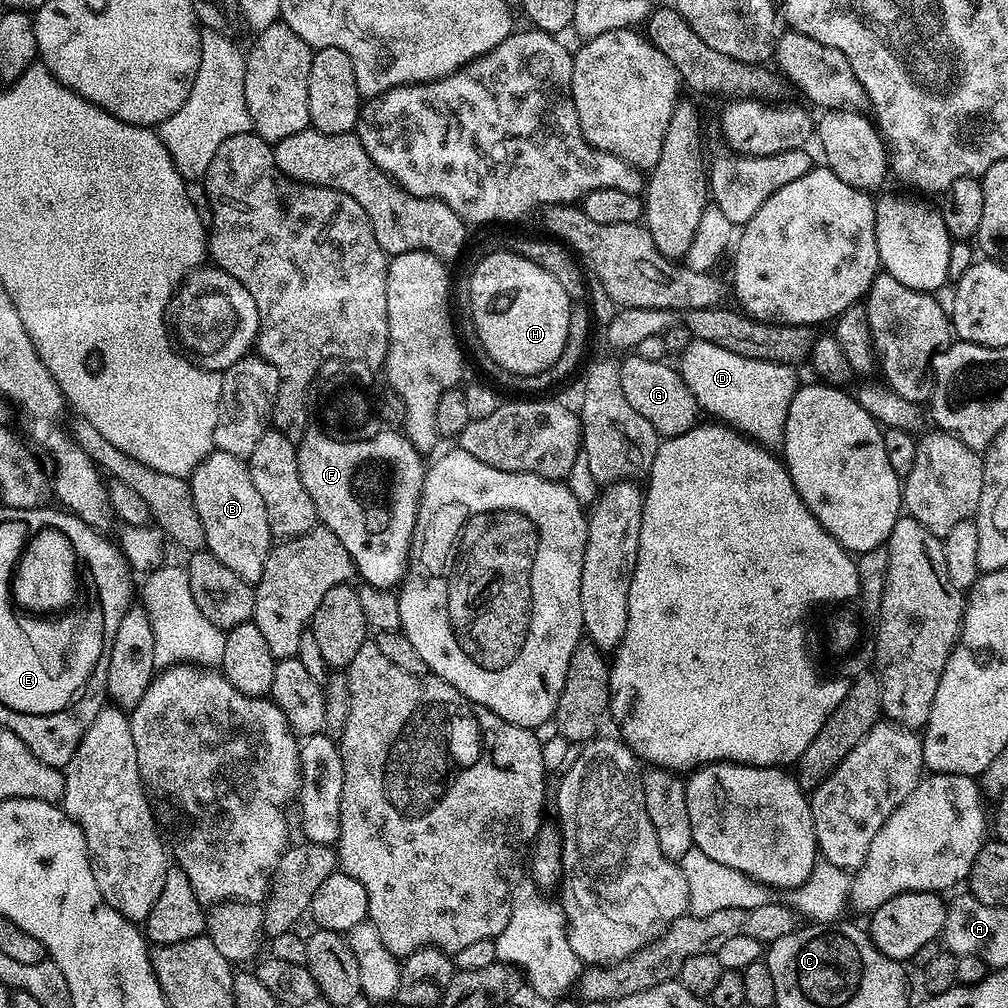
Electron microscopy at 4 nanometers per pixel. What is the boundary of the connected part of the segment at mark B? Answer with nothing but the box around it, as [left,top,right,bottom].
[190,451,272,573]

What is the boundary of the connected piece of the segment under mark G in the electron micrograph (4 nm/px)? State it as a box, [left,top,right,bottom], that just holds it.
[619,354,702,437]

